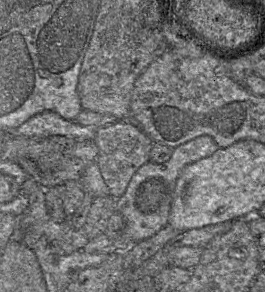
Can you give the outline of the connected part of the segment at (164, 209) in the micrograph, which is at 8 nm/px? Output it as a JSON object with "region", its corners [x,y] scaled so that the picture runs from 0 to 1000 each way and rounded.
{"region":[[[766,462],[660,503],[642,545],[619,558],[562,551],[540,562],[498,603],[472,661],[438,682],[438,723],[464,736],[475,760],[475,812],[517,832],[634,771],[653,658],[683,586],[698,568],[796,534],[823,510],[800,469]]]}

